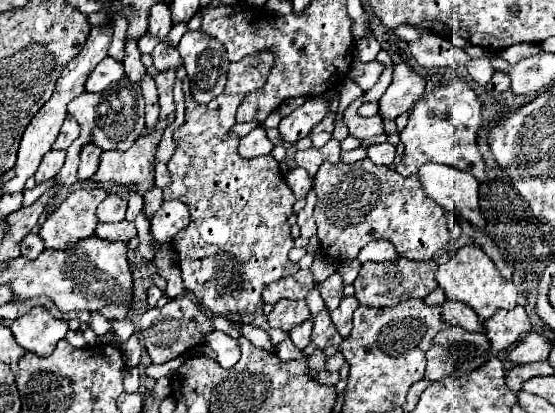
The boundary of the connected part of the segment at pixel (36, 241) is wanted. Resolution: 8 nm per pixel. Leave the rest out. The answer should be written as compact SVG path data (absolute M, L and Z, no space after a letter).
M28 234L28 236L22 240L20 254L22 254L26 260L36 260L42 250L44 250L44 244L42 244L42 238L40 238L38 234Z

